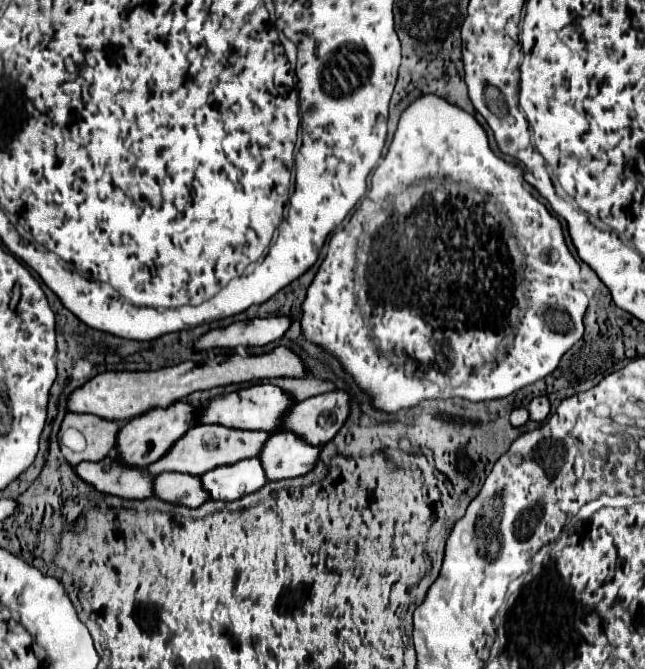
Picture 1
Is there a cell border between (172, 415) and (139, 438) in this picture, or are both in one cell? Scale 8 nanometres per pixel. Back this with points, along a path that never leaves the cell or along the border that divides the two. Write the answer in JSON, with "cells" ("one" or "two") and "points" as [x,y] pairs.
{"cells":"one","points":[[139,437]]}

